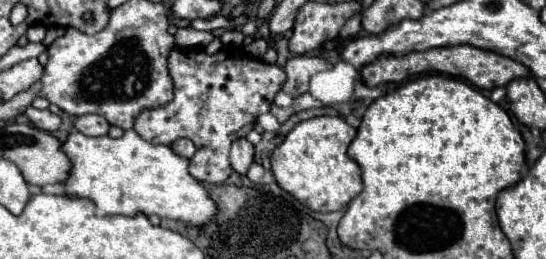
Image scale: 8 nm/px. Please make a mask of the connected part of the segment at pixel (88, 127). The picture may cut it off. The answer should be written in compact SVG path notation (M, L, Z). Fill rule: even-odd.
M81 115L75 119L75 131L81 131L87 137L107 135L109 123L101 115Z

